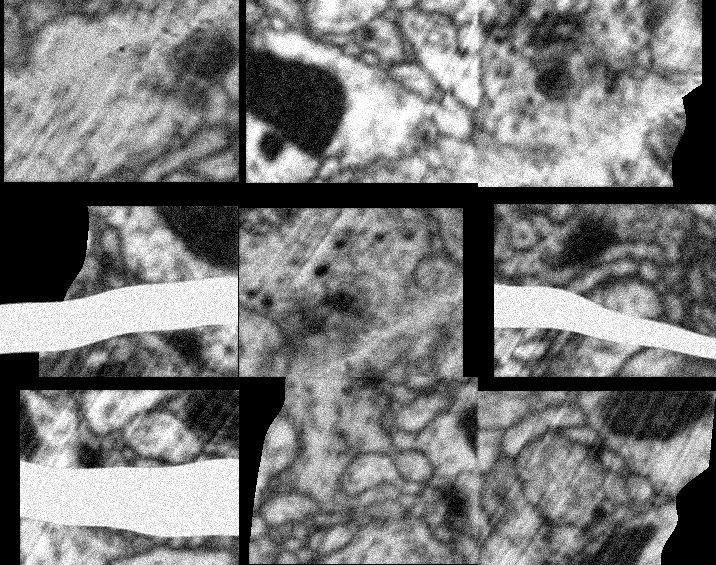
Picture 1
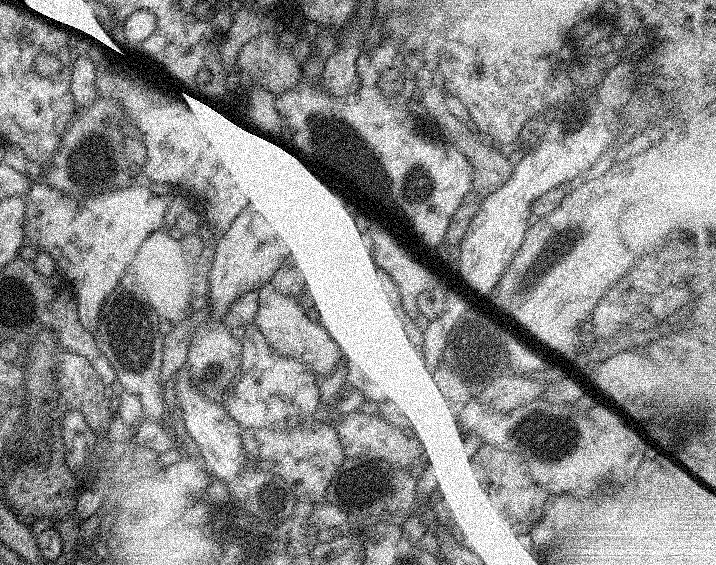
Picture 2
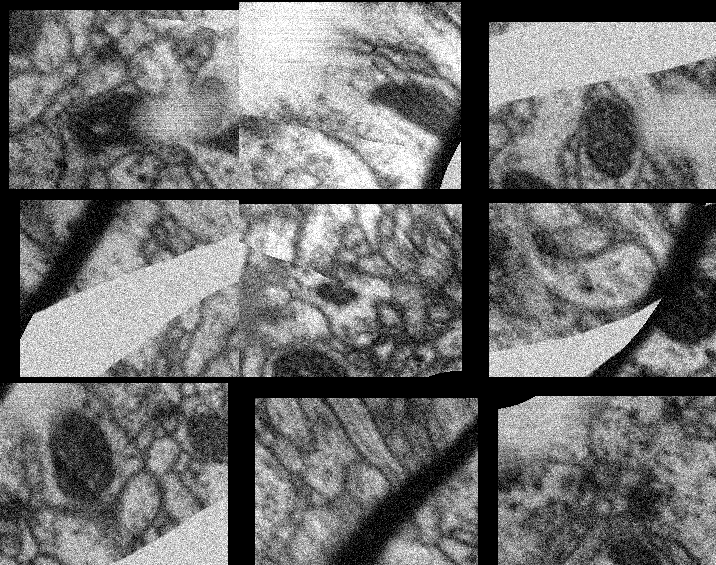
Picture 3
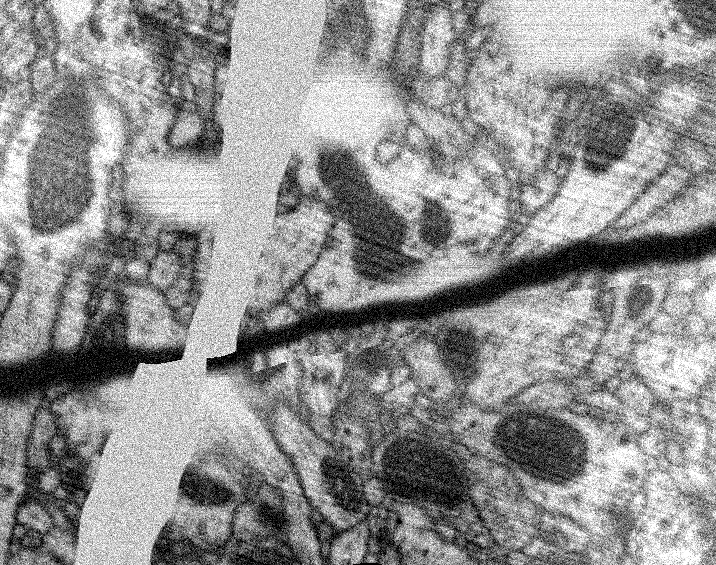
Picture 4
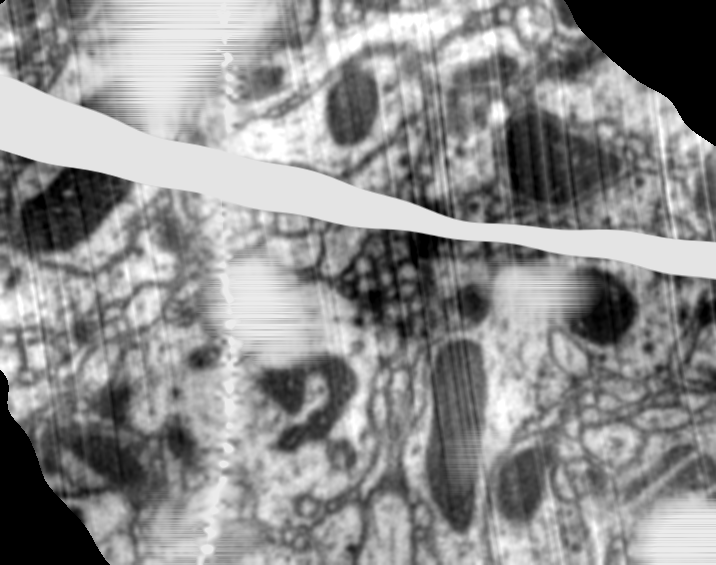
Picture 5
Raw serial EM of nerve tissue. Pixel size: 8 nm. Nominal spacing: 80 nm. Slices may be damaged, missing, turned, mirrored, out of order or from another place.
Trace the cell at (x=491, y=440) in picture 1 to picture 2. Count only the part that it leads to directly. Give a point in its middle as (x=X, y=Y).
(x=505, y=392)

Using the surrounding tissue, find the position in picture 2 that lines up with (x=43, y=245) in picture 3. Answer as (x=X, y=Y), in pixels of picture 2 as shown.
(x=482, y=206)

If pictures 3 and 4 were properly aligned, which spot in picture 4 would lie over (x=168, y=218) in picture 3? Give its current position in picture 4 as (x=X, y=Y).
(x=303, y=286)

